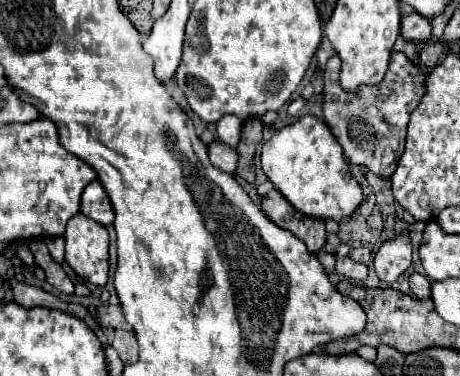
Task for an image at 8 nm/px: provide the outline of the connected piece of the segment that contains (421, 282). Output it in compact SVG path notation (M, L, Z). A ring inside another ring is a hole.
M413 272L411 278L409 278L409 286L411 286L411 292L419 298L431 298L431 282L427 280L427 276L419 274L419 272Z

